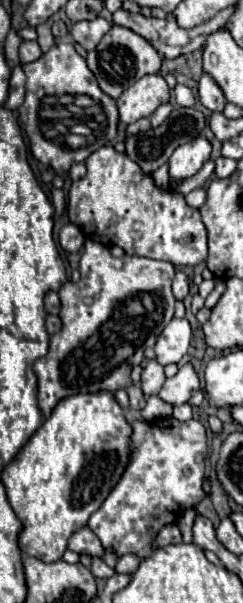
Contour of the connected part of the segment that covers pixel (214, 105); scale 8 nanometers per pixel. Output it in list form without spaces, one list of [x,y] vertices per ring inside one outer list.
[[[204,74],[198,84],[198,96],[200,96],[202,106],[208,108],[210,112],[222,112],[226,106],[222,90],[216,86],[216,82],[208,74]]]

